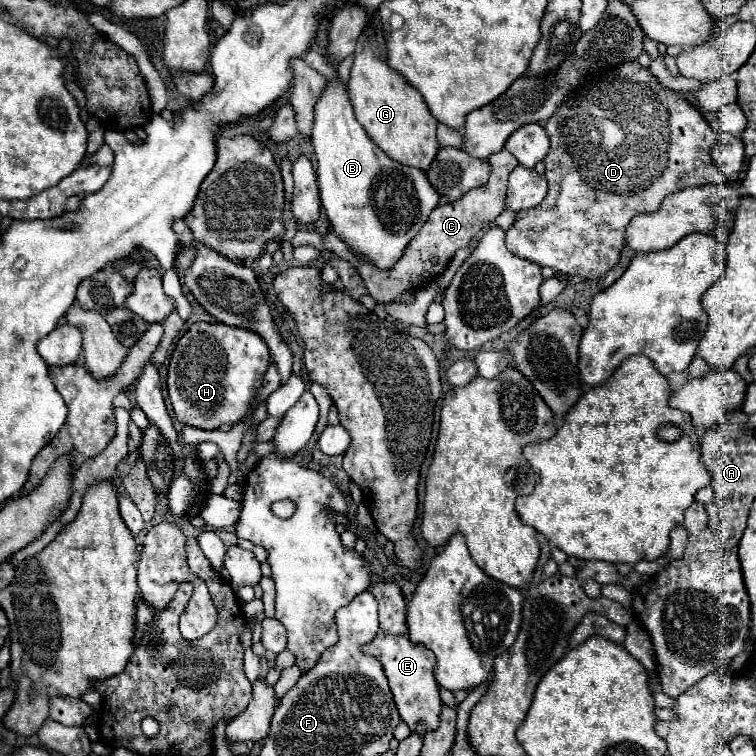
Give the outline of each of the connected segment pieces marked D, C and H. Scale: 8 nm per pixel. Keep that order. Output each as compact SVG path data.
M637 61L621 63L617 67L601 71L595 77L587 79L577 91L573 91L569 97L563 99L563 103L557 107L553 117L549 117L543 123L543 127L545 127L545 131L549 135L549 141L551 141L551 149L549 149L549 153L543 159L549 191L547 191L547 197L541 201L539 207L533 207L533 209L517 213L515 223L507 231L507 249L513 251L521 259L533 261L533 263L537 263L541 267L551 267L551 269L555 269L559 273L565 273L565 275L579 275L579 277L585 277L585 279L597 279L597 277L605 275L617 263L617 259L621 255L621 249L623 249L625 227L629 225L629 221L635 215L657 211L667 195L671 195L675 191L681 191L685 187L701 187L701 185L709 185L709 183L723 185L727 181L725 177L721 177L721 173L717 173L717 169L713 169L713 161L709 161L709 149L713 149L713 141L717 139L715 131L709 127L709 123L703 119L703 115L681 93L665 89L657 81L657 77L651 75L649 67L641 67Z
M501 151L501 153L493 153L493 157L489 157L489 165L491 165L491 173L489 173L489 181L483 187L471 189L467 191L459 201L455 203L441 203L433 209L433 213L429 215L429 219L425 221L425 225L421 227L421 231L409 241L409 245L405 247L401 259L387 271L379 269L377 265L373 265L371 261L365 261L365 257L353 253L353 249L335 233L329 231L325 235L317 233L317 231L297 231L297 235L293 237L293 247L299 245L311 245L319 251L331 251L337 257L349 261L363 277L371 297L377 303L389 303L393 299L397 299L401 293L417 289L421 285L425 285L427 281L435 279L439 273L445 271L447 263L451 261L451 257L455 255L457 249L465 247L473 235L479 233L481 223L483 221L495 221L497 215L505 209L505 191L507 191L507 177L513 171L513 167L517 167L517 159L509 153L509 151Z
M197 321L177 341L167 369L167 391L175 417L197 429L219 429L249 415L253 397L263 385L269 347L251 329Z

